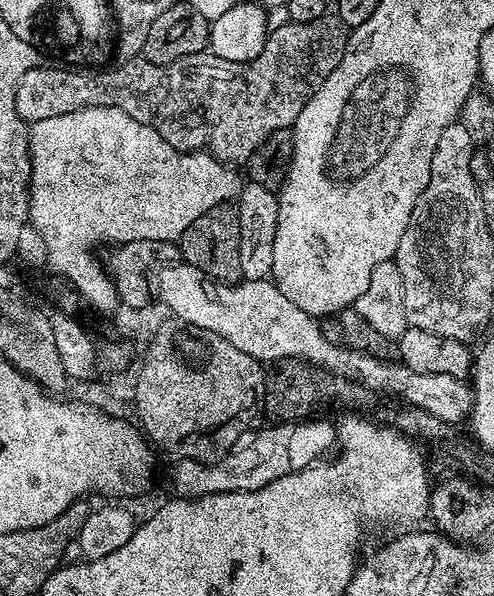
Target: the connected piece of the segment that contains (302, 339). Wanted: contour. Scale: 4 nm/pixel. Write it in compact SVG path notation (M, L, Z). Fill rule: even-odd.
M173 263L162 265L154 274L154 293L160 301L173 313L177 322L193 325L206 331L214 331L214 335L222 335L238 351L246 351L256 361L261 363L271 363L278 359L302 359L314 363L318 367L330 370L331 373L337 373L340 377L348 377L352 381L357 381L359 385L365 385L373 394L376 393L397 393L401 402L416 405L422 411L430 411L438 419L449 423L457 423L469 416L472 411L474 400L474 390L465 378L455 377L454 375L434 375L433 373L415 373L396 359L387 359L375 357L374 355L363 353L360 350L348 349L346 346L324 337L320 330L321 322L310 316L298 303L290 303L286 295L271 280L246 281L239 280L235 283L225 283L216 281L207 272L203 273L192 263Z

